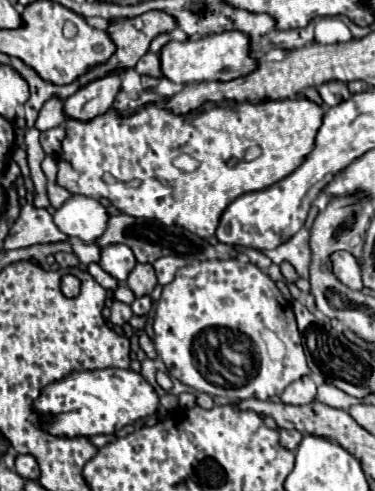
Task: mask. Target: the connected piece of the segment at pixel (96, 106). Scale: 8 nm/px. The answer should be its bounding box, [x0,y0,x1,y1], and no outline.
[64,76,122,122]

